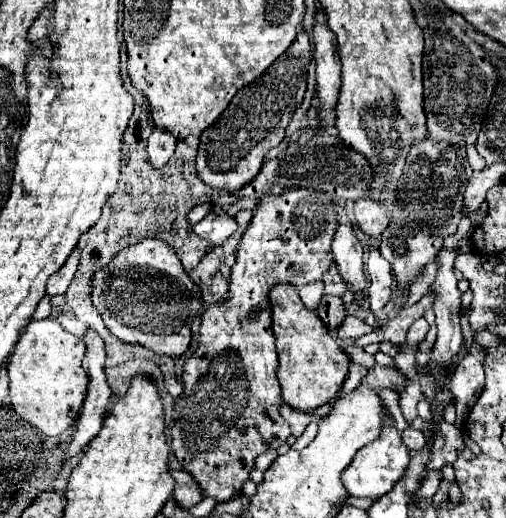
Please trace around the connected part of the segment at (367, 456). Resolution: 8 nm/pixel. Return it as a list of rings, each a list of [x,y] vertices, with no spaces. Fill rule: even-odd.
[[[388,409],[384,411],[384,415],[386,417],[382,423],[382,435],[378,439],[374,439],[374,443],[368,443],[366,447],[362,447],[358,451],[358,455],[354,455],[352,463],[342,473],[342,483],[352,497],[378,499],[378,497],[386,495],[394,487],[394,483],[398,483],[398,479],[402,479],[402,475],[406,471],[406,463],[410,461],[410,451],[402,443],[400,431],[394,427],[394,417],[388,413]]]

